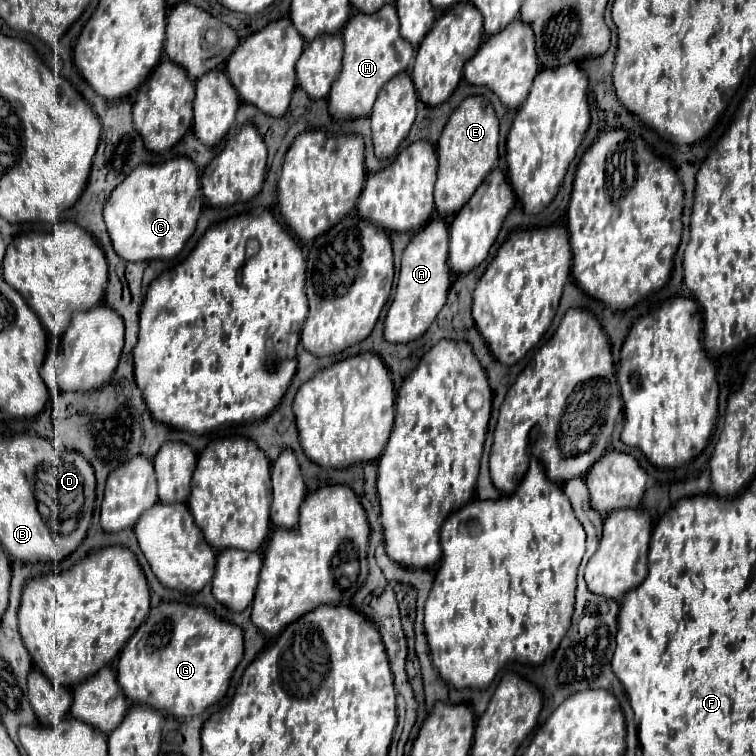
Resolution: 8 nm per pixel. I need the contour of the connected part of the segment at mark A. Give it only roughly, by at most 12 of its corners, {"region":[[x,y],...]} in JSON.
{"region":[[431,220],[403,250],[383,334],[427,332],[453,274],[449,230]]}

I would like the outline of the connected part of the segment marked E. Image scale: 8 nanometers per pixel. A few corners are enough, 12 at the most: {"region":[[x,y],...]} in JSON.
{"region":[[483,96],[459,104],[437,142],[439,216],[457,214],[497,162]]}

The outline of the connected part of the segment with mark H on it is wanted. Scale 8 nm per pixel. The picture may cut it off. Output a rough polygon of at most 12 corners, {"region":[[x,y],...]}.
{"region":[[393,4],[343,28],[333,120],[367,118],[413,46]]}

